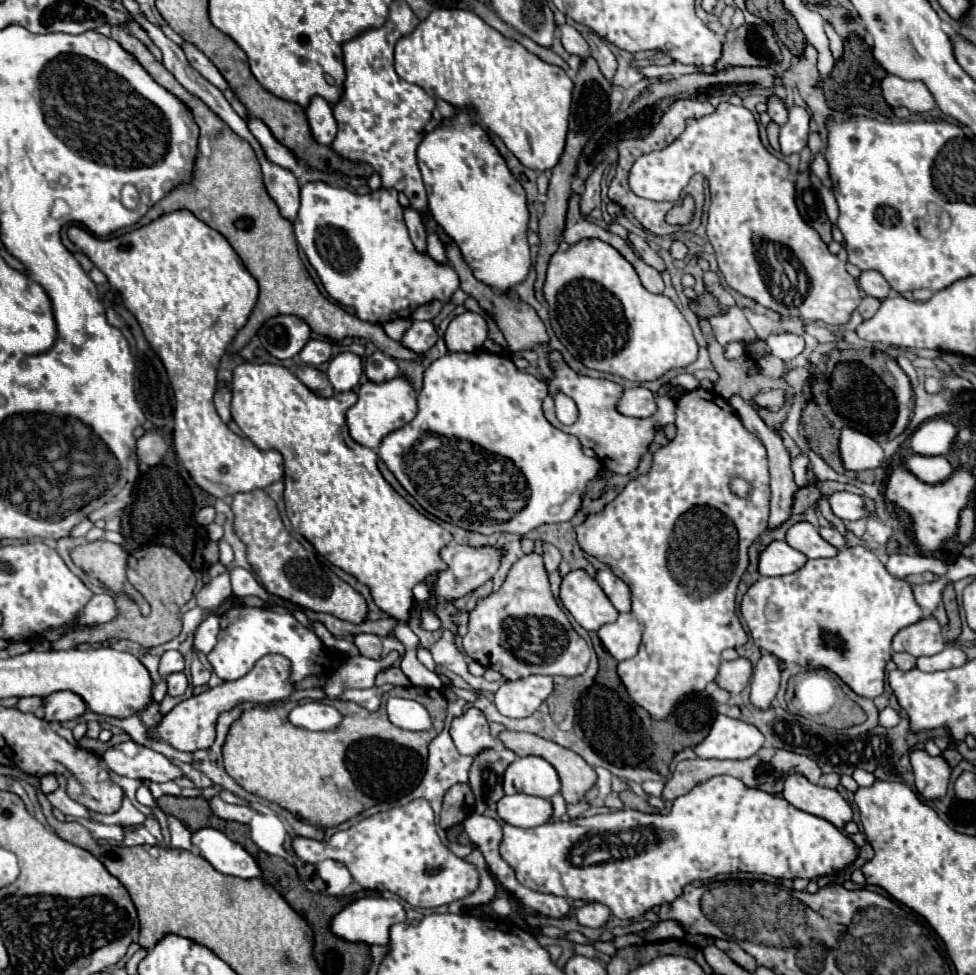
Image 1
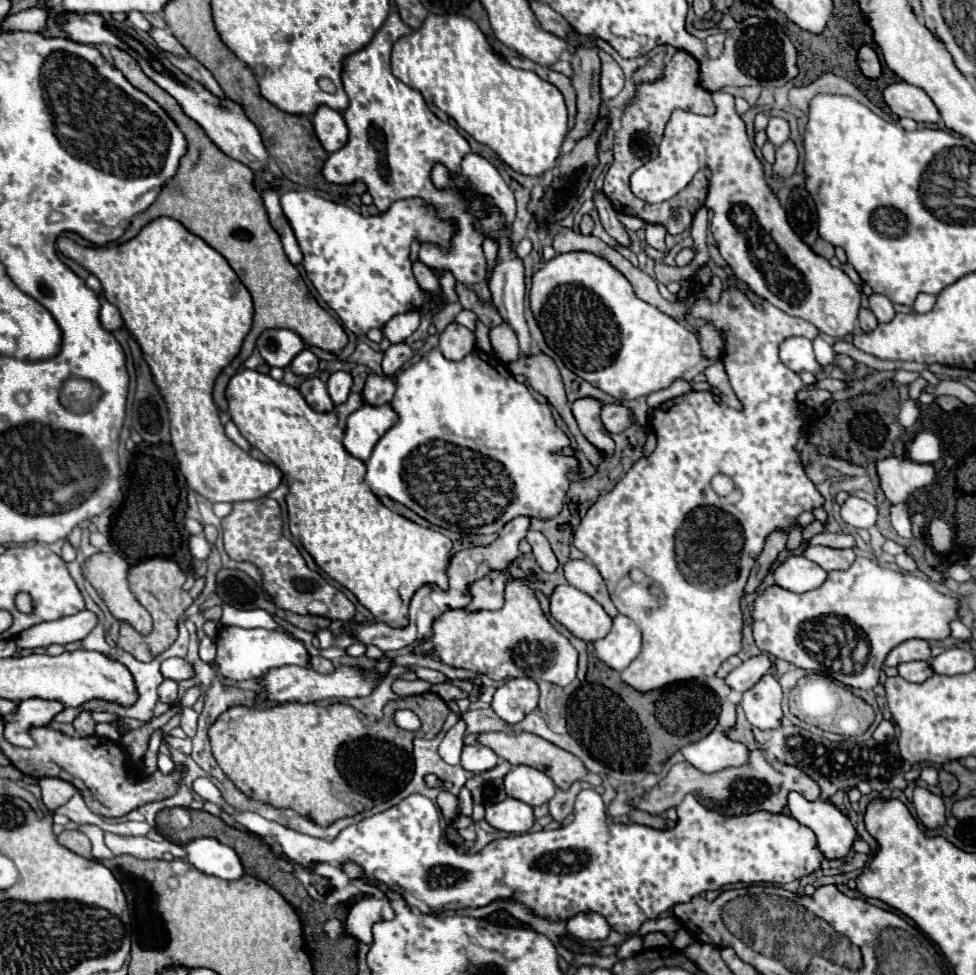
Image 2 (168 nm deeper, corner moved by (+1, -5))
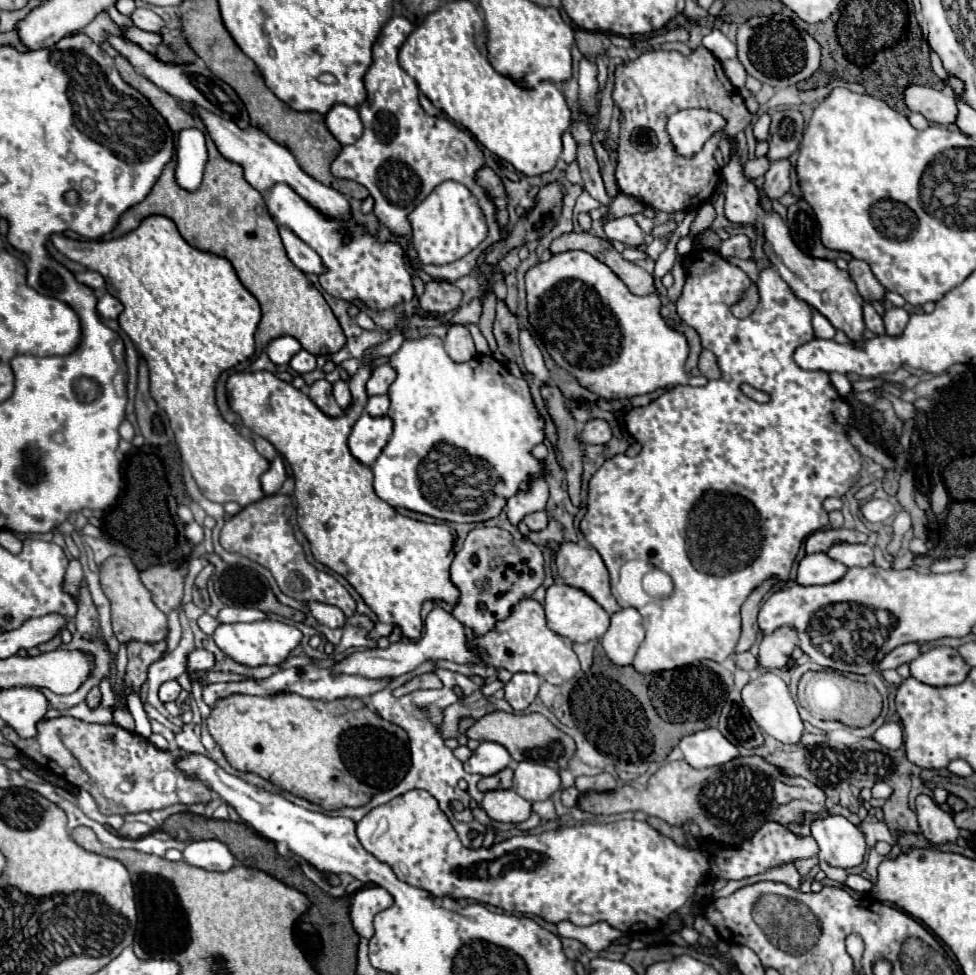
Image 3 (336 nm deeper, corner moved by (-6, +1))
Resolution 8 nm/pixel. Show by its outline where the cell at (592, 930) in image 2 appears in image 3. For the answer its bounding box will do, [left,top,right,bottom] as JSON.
[557,922,621,952]

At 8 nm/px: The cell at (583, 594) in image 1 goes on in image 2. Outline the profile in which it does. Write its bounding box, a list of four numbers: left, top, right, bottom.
[550,584,612,642]

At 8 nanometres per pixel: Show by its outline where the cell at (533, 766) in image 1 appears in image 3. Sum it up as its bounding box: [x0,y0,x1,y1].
[513,762,561,802]

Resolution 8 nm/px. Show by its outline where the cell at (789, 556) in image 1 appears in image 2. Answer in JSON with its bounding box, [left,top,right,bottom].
[774,556,828,592]

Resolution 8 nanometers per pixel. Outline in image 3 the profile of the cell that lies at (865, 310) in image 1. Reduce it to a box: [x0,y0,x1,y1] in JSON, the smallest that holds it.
[863,304,885,334]

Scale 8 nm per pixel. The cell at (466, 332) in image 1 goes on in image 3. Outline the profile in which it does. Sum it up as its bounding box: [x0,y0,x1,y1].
[445,324,477,362]

